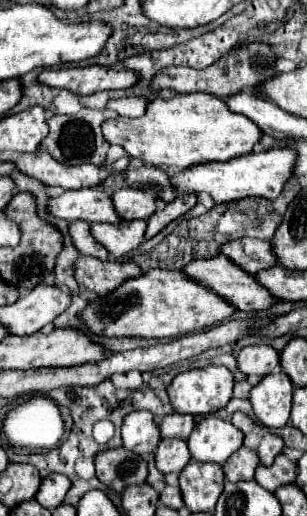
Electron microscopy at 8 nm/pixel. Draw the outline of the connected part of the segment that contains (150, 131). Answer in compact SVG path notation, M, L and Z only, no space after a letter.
M177 94L171 100L155 98L141 118L117 118L103 126L107 142L121 144L129 156L153 166L185 170L207 162L227 162L251 154L263 132L247 116L229 110L227 102L215 94Z

